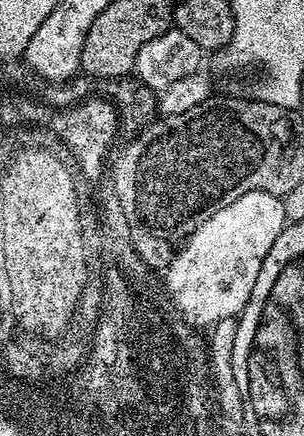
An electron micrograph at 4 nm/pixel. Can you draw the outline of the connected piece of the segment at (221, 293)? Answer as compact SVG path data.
M265 191L246 193L236 207L228 207L228 211L214 216L172 266L172 295L180 299L180 308L188 311L188 319L214 325L223 319L236 319L246 301L250 301L258 269L262 269L270 245L274 245L285 226L283 198Z

